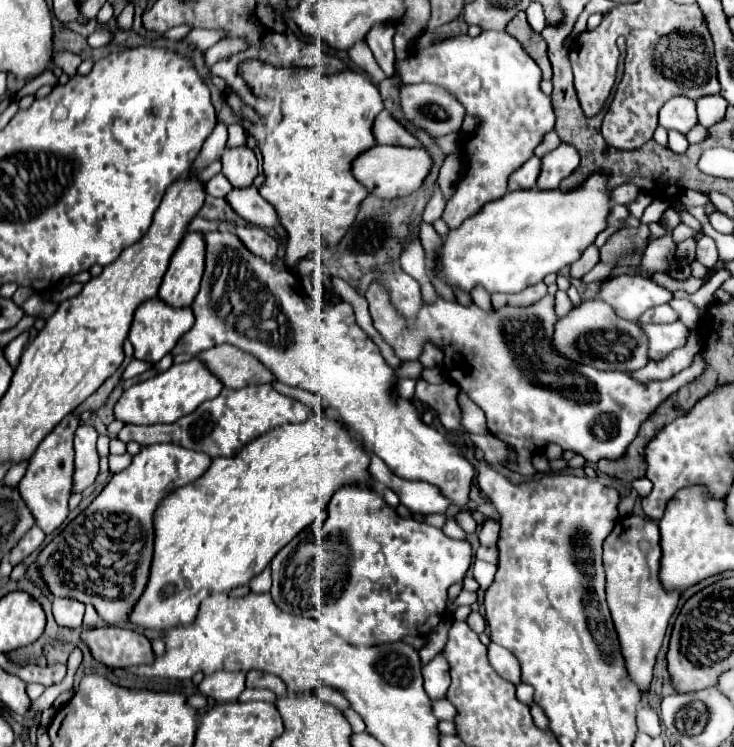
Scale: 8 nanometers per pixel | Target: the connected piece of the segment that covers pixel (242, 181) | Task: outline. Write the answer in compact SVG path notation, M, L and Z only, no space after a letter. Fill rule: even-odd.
M250 148L226 150L222 156L222 164L222 174L230 180L234 188L248 188L258 176L258 162Z

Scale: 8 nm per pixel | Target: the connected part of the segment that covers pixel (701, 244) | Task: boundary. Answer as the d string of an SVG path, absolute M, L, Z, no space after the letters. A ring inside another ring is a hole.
M702 236L698 240L698 250L696 250L696 260L704 264L706 268L714 268L718 262L718 250L716 250L716 242L710 236Z

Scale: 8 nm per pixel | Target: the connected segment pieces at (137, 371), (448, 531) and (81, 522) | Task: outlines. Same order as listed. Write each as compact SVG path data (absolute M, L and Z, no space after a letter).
M134 359L124 370L121 381L138 376L150 368L151 364L148 364L148 362Z
M448 520L442 530L444 530L444 534L450 536L450 538L456 538L456 540L464 540L464 538L466 538L466 532L464 532L454 520Z
M174 444L146 446L130 468L114 474L96 500L78 514L38 556L54 596L92 604L106 624L124 624L146 590L154 556L154 512L164 496L198 480L212 458Z

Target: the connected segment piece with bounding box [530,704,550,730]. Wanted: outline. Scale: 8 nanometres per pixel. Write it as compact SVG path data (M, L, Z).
M532 704L530 714L532 714L532 720L534 720L534 724L536 724L538 728L542 728L542 730L548 730L548 728L550 728L550 726L548 726L548 718L546 718L546 714L542 712L542 708L540 708L538 704Z

